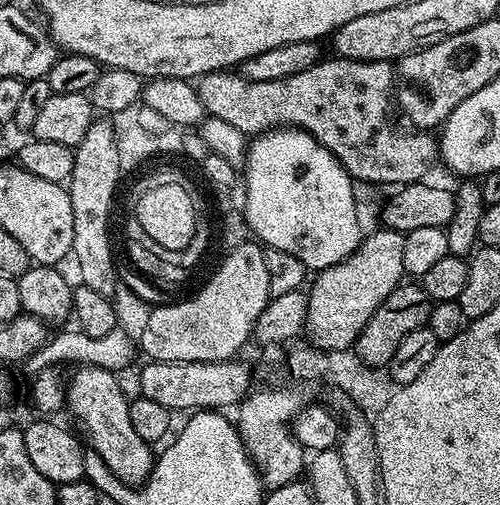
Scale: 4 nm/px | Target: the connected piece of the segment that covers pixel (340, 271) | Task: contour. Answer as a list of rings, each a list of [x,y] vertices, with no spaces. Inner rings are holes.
[[[379,230],[373,235],[365,234],[350,257],[319,272],[311,280],[312,288],[310,283],[306,291],[308,308],[304,322],[307,342],[311,346],[325,353],[349,350],[362,333],[366,321],[370,321],[374,309],[378,309],[378,305],[382,305],[405,278],[402,265],[404,235],[399,231]]]

